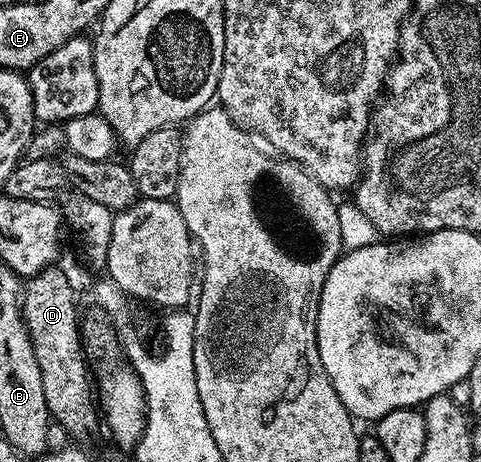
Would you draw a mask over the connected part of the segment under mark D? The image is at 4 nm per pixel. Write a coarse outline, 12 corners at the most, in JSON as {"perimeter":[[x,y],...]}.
{"perimeter":[[68,274],[24,281],[50,417],[70,441],[97,436]]}

